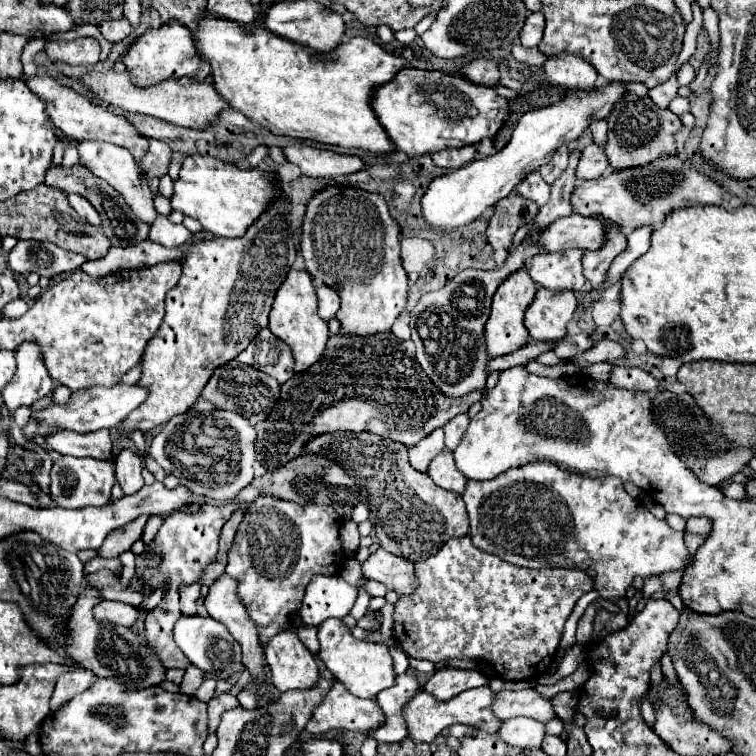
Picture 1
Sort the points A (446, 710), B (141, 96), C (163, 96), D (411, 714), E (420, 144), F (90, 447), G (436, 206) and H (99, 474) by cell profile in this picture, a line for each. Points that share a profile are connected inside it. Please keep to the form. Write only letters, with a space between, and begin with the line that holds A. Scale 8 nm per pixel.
A D
B C
E
F
G
H

